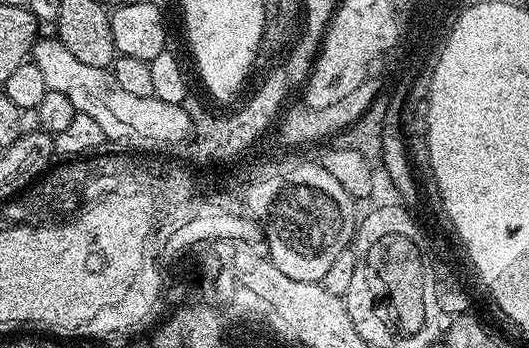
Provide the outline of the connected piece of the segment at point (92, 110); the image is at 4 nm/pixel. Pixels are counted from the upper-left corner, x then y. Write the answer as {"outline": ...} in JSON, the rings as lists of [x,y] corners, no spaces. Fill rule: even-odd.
{"outline":[[[58,39],[43,40],[36,40],[33,50],[33,63],[41,70],[41,76],[45,78],[48,89],[61,91],[61,95],[69,95],[69,103],[73,103],[76,113],[91,116],[101,126],[103,136],[108,142],[128,141],[135,148],[132,150],[139,151],[139,148],[143,148],[143,151],[149,151],[145,149],[163,149],[166,145],[179,145],[182,141],[183,145],[192,140],[193,117],[192,114],[186,113],[186,108],[183,105],[165,103],[165,99],[157,99],[154,96],[132,95],[131,92],[124,91],[115,82],[115,77],[107,69],[88,67],[87,64],[73,59],[73,55],[69,55],[69,51],[65,51],[65,47]]]}

